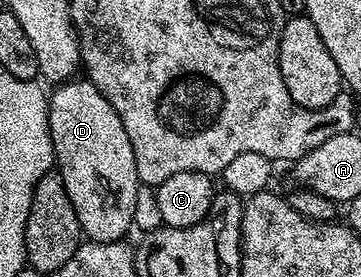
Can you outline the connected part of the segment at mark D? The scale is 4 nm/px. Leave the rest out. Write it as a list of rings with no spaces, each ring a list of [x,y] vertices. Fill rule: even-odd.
[[[85,77],[56,84],[47,100],[55,171],[67,189],[67,197],[71,197],[71,205],[75,205],[82,236],[94,243],[122,242],[137,215],[139,180],[135,153],[119,113],[111,109],[111,101]]]

